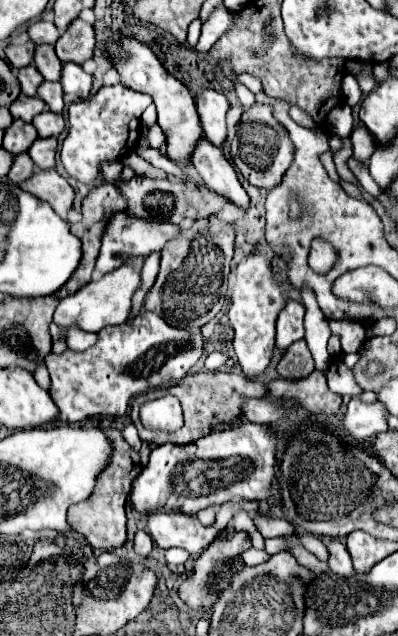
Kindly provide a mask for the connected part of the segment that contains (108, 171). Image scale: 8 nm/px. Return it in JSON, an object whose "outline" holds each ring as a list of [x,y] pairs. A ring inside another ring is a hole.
{"outline":[[[114,160],[114,162],[108,162],[108,164],[102,164],[102,166],[100,166],[102,180],[104,180],[104,182],[116,182],[116,180],[120,180],[122,166],[124,166],[124,164],[122,164],[120,160]]]}

